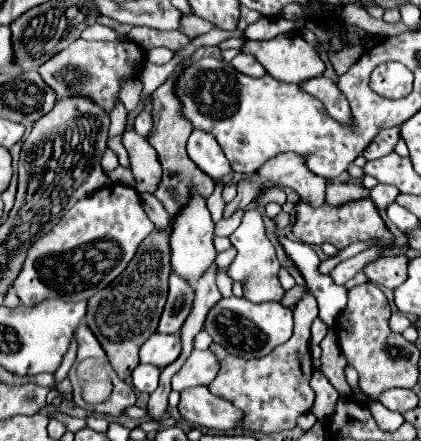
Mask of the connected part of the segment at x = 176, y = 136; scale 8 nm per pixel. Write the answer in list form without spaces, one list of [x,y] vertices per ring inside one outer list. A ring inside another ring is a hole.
[[[168,78],[168,82],[164,82],[152,94],[152,120],[154,120],[154,126],[152,126],[150,134],[146,136],[150,146],[158,152],[158,160],[162,164],[162,180],[160,180],[160,184],[156,188],[156,196],[164,206],[168,206],[170,218],[178,216],[178,212],[190,202],[192,192],[198,192],[202,198],[208,198],[214,192],[214,180],[210,176],[206,176],[202,170],[196,170],[196,164],[186,154],[186,140],[192,134],[192,126],[190,126],[188,120],[184,120],[178,114],[180,102],[172,96],[172,84],[174,84],[174,78]]]

